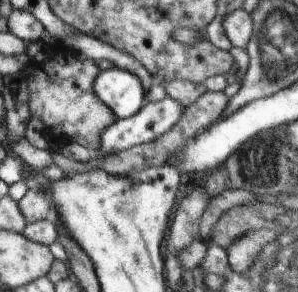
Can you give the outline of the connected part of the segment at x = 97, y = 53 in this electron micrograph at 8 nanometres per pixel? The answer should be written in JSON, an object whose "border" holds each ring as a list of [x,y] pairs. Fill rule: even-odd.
{"border":[[[80,32],[72,34],[70,38],[65,38],[60,43],[94,61],[104,60],[112,63],[115,67],[126,69],[126,71],[129,71],[138,78],[144,93],[153,83],[149,72],[136,58],[130,56],[127,52],[114,48],[107,42],[98,40],[98,38]]]}

